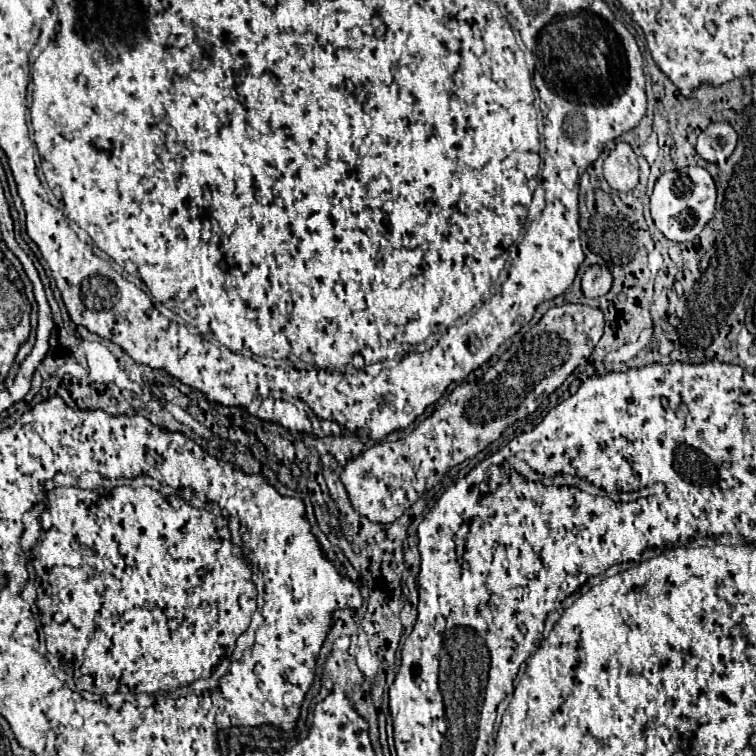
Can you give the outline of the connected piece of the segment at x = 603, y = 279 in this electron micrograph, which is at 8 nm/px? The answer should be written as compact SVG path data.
M590 266L582 276L582 292L586 298L600 298L610 292L612 276L604 266Z

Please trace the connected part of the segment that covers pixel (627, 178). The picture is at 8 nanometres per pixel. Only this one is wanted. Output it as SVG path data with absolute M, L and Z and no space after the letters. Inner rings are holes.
M618 144L604 162L604 178L618 192L632 192L638 186L638 162L628 144Z

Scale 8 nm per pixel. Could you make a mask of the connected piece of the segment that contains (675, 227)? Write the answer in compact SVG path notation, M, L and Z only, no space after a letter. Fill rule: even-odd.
M698 166L664 172L650 196L650 210L656 228L672 242L692 242L712 220L716 204L716 184L712 176Z

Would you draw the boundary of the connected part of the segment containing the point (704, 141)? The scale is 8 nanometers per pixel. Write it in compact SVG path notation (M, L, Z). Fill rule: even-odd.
M728 122L710 124L700 136L696 144L696 152L710 164L722 166L736 148L736 130Z

